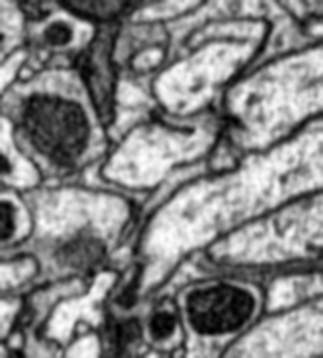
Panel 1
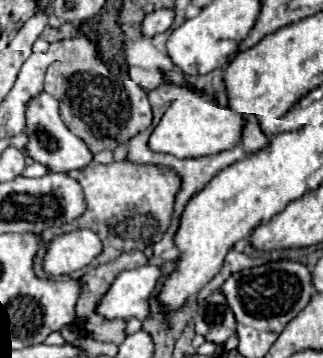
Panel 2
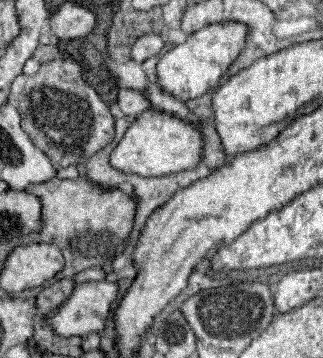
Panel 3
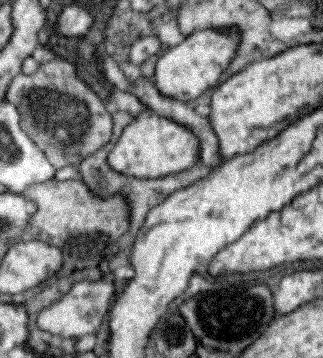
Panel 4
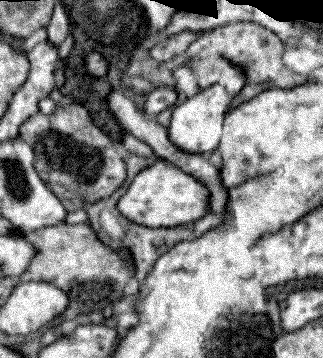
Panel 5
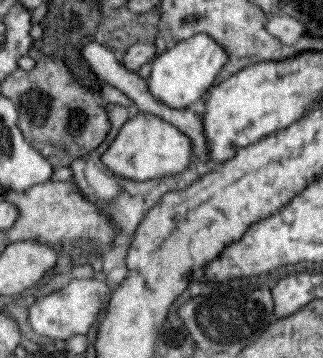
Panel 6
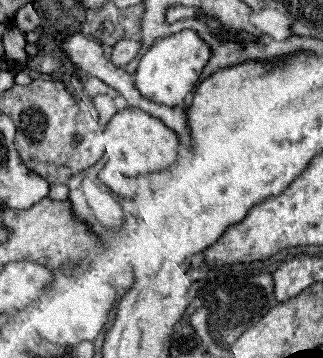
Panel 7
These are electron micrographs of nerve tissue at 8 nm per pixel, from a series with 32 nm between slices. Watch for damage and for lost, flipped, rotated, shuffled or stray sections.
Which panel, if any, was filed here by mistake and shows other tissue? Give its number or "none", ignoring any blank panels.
none

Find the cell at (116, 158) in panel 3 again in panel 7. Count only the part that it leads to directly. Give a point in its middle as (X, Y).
(135, 144)

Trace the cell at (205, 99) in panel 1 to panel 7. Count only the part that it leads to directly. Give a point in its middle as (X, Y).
(172, 68)

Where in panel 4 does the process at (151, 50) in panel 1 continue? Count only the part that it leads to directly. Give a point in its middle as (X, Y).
(147, 47)

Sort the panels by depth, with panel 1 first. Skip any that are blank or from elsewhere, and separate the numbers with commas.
1, 2, 3, 4, 5, 6, 7

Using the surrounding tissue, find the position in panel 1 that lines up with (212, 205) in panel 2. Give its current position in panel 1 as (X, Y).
(171, 217)

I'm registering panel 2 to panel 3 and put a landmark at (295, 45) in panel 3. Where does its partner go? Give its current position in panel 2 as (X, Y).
(303, 20)

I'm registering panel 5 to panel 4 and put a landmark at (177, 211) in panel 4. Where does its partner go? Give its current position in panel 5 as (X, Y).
(187, 261)

